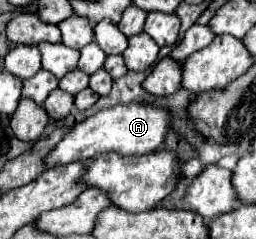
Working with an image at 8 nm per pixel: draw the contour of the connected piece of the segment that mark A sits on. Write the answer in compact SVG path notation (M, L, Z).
M125 104L105 108L83 122L77 122L63 140L45 156L45 166L53 168L57 164L85 162L105 152L117 152L121 156L141 156L157 150L169 132L169 114L163 108L153 108L147 104Z

